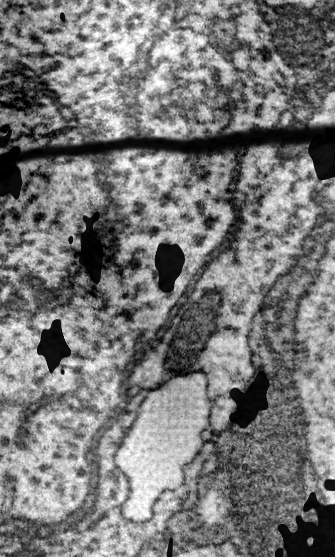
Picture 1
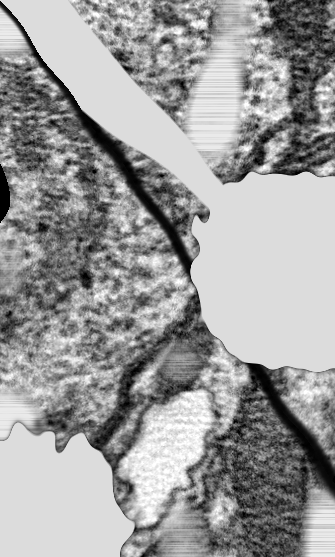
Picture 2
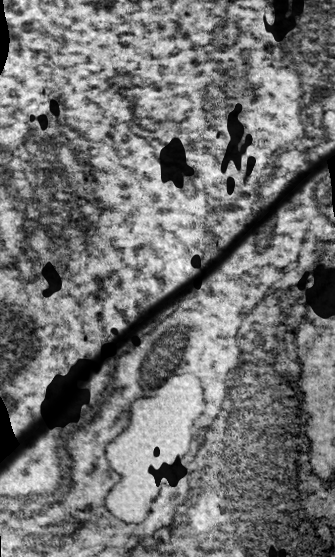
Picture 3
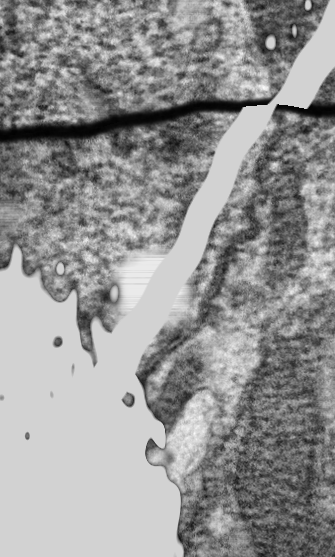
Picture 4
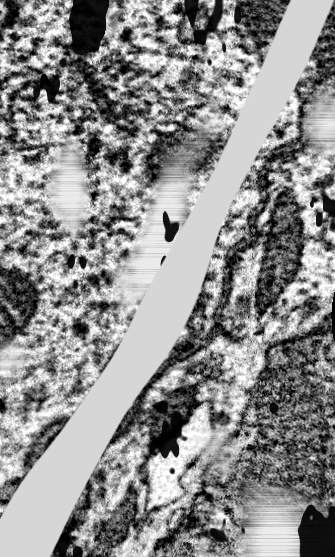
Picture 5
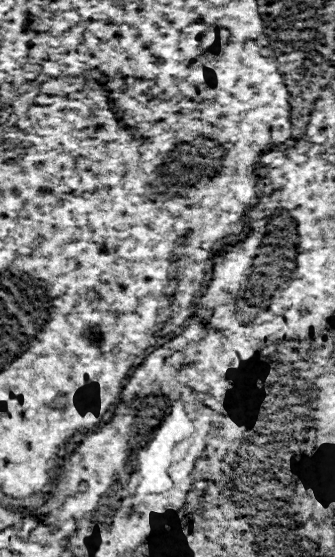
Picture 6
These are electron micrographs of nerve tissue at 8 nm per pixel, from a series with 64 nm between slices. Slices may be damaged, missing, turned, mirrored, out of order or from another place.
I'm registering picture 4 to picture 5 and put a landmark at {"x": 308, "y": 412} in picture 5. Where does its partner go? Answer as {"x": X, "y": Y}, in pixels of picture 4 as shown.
{"x": 305, "y": 406}

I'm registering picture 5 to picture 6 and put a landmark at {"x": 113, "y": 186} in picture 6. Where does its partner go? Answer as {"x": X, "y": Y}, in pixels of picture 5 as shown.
{"x": 101, "y": 180}

